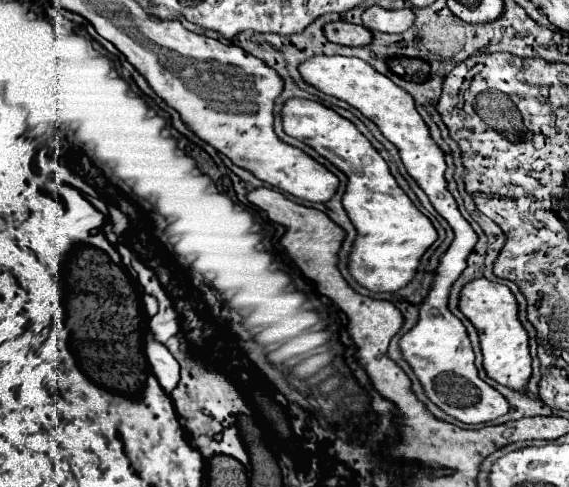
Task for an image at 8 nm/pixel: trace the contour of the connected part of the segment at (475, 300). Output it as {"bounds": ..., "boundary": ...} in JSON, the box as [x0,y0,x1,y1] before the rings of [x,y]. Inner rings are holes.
{"bounds":[459,277,531,391],"boundary":[[[485,277],[467,283],[459,293],[461,313],[475,325],[479,333],[483,367],[487,375],[515,391],[523,391],[531,377],[531,357],[529,357],[529,337],[517,317],[517,301],[513,293],[501,285],[487,281]]]}

